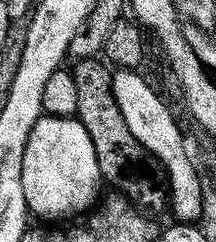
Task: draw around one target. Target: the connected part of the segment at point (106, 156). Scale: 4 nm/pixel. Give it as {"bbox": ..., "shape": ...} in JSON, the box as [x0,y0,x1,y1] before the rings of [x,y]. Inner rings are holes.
{"bbox":[71,58,169,216],"shape":[[[83,58],[76,61],[73,66],[71,73],[79,99],[75,117],[83,124],[83,128],[87,128],[87,136],[91,136],[91,144],[95,144],[95,160],[99,160],[99,172],[104,185],[114,186],[117,189],[114,191],[118,195],[128,198],[134,206],[150,216],[166,213],[169,205],[169,177],[165,171],[165,165],[151,152],[147,152],[147,148],[143,148],[143,144],[135,140],[131,128],[127,128],[127,120],[123,120],[123,112],[119,110],[119,104],[113,95],[113,75],[110,67],[97,58]]]}

